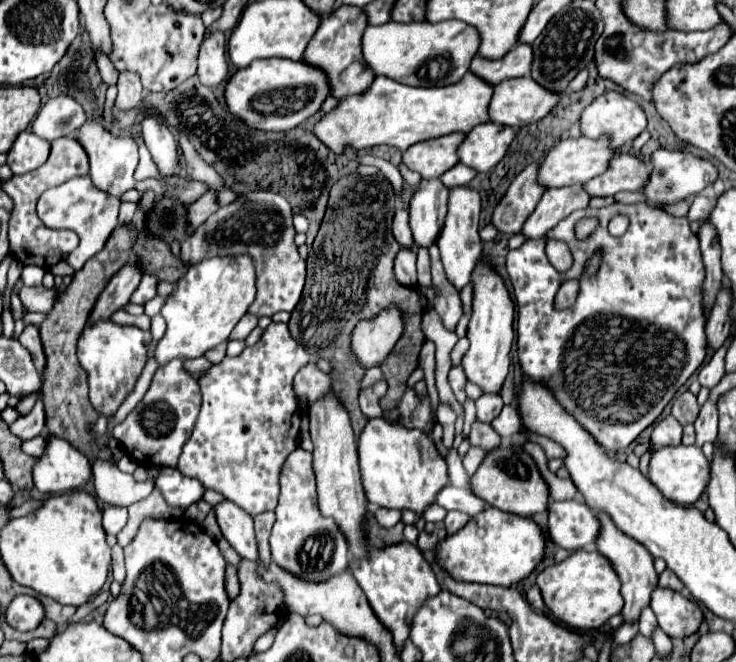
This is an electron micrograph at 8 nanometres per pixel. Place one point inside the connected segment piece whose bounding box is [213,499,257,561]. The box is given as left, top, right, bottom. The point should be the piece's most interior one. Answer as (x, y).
(236, 526)

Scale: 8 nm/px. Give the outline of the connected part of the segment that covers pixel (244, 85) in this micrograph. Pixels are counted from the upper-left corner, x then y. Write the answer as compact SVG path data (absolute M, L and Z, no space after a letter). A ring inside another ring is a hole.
M279 57L253 61L249 67L239 69L225 87L229 111L235 117L243 119L249 127L263 131L295 129L297 125L313 117L329 95L331 95L329 79L319 67L313 67L305 61L291 61Z

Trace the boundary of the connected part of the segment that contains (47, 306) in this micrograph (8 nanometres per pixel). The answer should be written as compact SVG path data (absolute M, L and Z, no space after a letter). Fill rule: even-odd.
M23 287L21 293L19 293L21 303L25 305L25 309L29 309L29 311L43 311L43 313L51 311L51 307L57 301L57 295L59 295L57 287L53 287L53 289Z

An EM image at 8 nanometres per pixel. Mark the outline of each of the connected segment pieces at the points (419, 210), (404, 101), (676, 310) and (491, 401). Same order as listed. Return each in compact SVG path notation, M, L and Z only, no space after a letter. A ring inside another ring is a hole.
M421 179L411 203L409 203L409 223L419 247L429 247L443 227L447 215L447 187L441 179Z
M471 71L455 85L445 87L407 87L389 77L375 77L365 93L345 97L335 111L327 113L315 125L315 135L339 155L347 143L357 151L373 145L391 145L405 151L423 139L469 133L475 125L489 123L491 93L493 85L487 85L487 81L481 81Z
M613 203L603 209L583 209L565 217L543 239L527 239L521 247L507 253L507 275L517 301L517 351L521 371L537 381L545 381L559 403L603 445L607 451L619 451L629 447L641 431L645 431L673 399L677 389L695 373L707 353L703 305L699 305L699 293L703 283L703 261L699 251L699 239L691 231L687 217L675 217L665 209L647 203ZM615 215L629 217L629 229L623 237L613 237L607 231L607 223ZM585 217L599 217L599 229L585 241L577 241L573 227ZM561 239L573 253L573 267L559 273L545 255L545 241ZM595 249L603 249L603 263L595 277L581 277L585 261ZM565 279L581 281L581 297L569 309L555 309L553 299Z
M481 395L475 401L475 405L477 405L477 419L481 423L491 423L501 413L503 401L499 395Z

